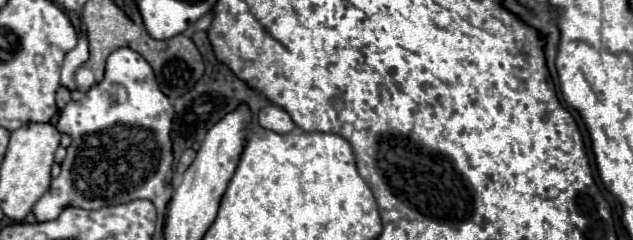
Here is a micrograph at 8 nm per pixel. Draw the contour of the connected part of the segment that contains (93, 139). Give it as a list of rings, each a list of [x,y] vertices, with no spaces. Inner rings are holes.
[[[130,48],[114,50],[106,60],[106,70],[102,82],[92,86],[88,92],[74,90],[72,100],[66,104],[56,128],[72,136],[68,154],[62,162],[62,172],[52,180],[50,190],[36,202],[34,216],[38,222],[48,222],[58,218],[58,214],[68,208],[86,208],[96,210],[102,206],[114,206],[132,202],[136,198],[150,200],[160,218],[166,210],[166,204],[172,196],[172,144],[170,144],[170,126],[174,118],[174,108],[168,98],[160,92],[150,64]],[[118,84],[126,90],[126,100],[118,102]]]

